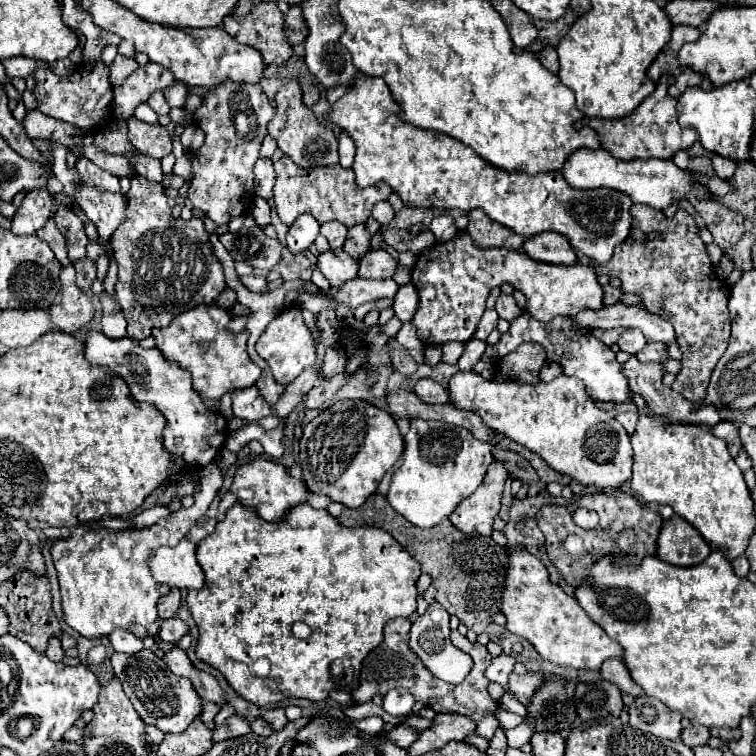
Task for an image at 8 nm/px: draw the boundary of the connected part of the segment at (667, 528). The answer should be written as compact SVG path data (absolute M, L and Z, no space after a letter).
M673 515L663 523L657 539L657 557L671 565L691 567L701 563L711 553L711 547L701 539L701 533L685 523L679 515Z

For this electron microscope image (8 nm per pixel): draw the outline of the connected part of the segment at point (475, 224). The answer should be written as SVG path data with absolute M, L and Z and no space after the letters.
M481 209L469 211L469 225L467 231L477 247L507 247L521 251L525 237L517 235L515 231L509 231L507 227L501 227L499 223L493 223Z

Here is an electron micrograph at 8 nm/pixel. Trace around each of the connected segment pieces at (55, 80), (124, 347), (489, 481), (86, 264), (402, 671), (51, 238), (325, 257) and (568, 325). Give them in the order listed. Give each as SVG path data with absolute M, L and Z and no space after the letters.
M37 61L37 69L33 77L35 77L33 95L37 99L37 109L53 119L69 121L82 130L89 130L99 125L101 118L105 117L105 107L108 109L113 100L113 91L109 83L109 67L103 61L97 61L93 69L75 69L67 77L55 75L51 69L45 67L45 61Z
M89 331L89 337L85 341L85 357L89 359L89 363L105 365L111 371L115 371L117 375L121 375L125 379L125 383L129 385L129 391L131 391L135 401L151 403L163 413L163 417L167 419L167 425L163 429L163 439L165 439L163 447L171 455L171 459L181 459L189 469L193 469L193 467L201 469L201 467L205 467L205 463L213 463L219 457L219 453L223 449L223 443L225 443L225 437L227 437L225 417L221 413L207 410L207 407L201 401L201 395L191 385L191 375L185 369L177 367L177 363L167 363L159 349L155 349L155 347L143 349L137 341L133 341L129 337L115 341L115 339L105 337L103 333Z
M495 461L489 467L481 487L469 499L461 501L459 507L453 511L453 515L449 515L451 523L463 533L491 535L491 525L499 513L501 491L507 477L509 477L509 471L505 463Z
M81 259L79 263L75 263L75 269L77 269L77 287L81 287L83 291L89 291L93 281L97 279L97 267L95 267L95 261L91 259Z
M393 619L385 625L383 643L365 657L365 667L361 669L361 685L357 687L357 691L353 691L353 699L357 703L365 703L365 701L371 701L373 695L385 695L393 687L403 687L403 689L411 691L417 701L423 701L427 707L431 707L437 713L447 713L447 711L465 713L467 717L471 717L477 723L475 733L485 737L485 739L491 739L495 735L495 729L499 723L493 715L497 709L497 703L489 697L489 693L487 693L489 681L483 675L487 665L491 663L491 655L487 653L487 647L483 647L479 643L469 643L467 637L463 637L459 631L451 631L451 643L455 647L461 647L465 653L471 655L473 667L471 667L471 671L463 683L449 685L445 681L435 679L429 671L425 671L425 665L417 659L417 655L413 655L413 651L409 649L409 643L407 643L409 641L409 629L411 629L409 619Z
M49 219L47 225L45 225L43 229L37 231L37 237L39 237L41 241L45 241L45 243L53 249L55 257L61 261L63 267L69 265L69 259L67 259L67 247L65 247L65 237L59 233L59 229L55 227L55 221L53 221L53 219Z
M329 249L321 253L317 257L315 267L331 281L331 287L341 287L345 281L355 279L359 271L357 261L351 255L347 255L343 249L337 249L337 251Z
M523 313L511 323L509 331L501 335L495 349L499 357L505 357L507 353L515 351L517 345L521 343L539 343L547 353L547 361L561 365L563 375L573 375L583 381L589 399L613 401L613 403L629 401L629 393L627 393L629 385L627 385L625 375L621 373L621 365L617 363L615 353L605 343L601 343L597 337L593 337L589 329L579 327L577 321L567 319L567 317L557 317L551 323L541 323L533 319L529 313Z

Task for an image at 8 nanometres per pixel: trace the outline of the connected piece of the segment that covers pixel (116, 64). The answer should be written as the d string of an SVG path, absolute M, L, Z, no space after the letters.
M117 55L115 61L111 63L111 83L119 85L123 79L127 79L135 69L137 69L137 61L133 57L125 57L125 55Z

